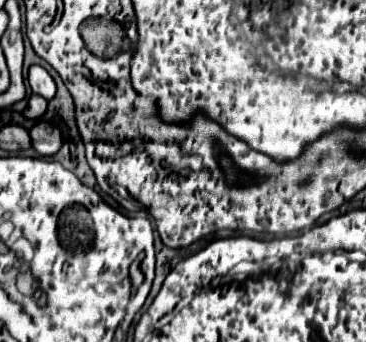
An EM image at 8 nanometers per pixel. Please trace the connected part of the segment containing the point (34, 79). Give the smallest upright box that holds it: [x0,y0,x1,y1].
[28,65,56,99]

